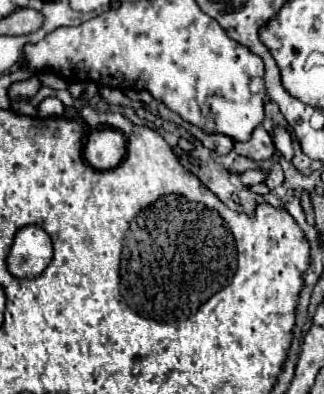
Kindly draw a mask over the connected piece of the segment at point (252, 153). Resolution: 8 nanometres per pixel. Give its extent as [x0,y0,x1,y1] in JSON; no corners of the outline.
[234,127,274,161]

